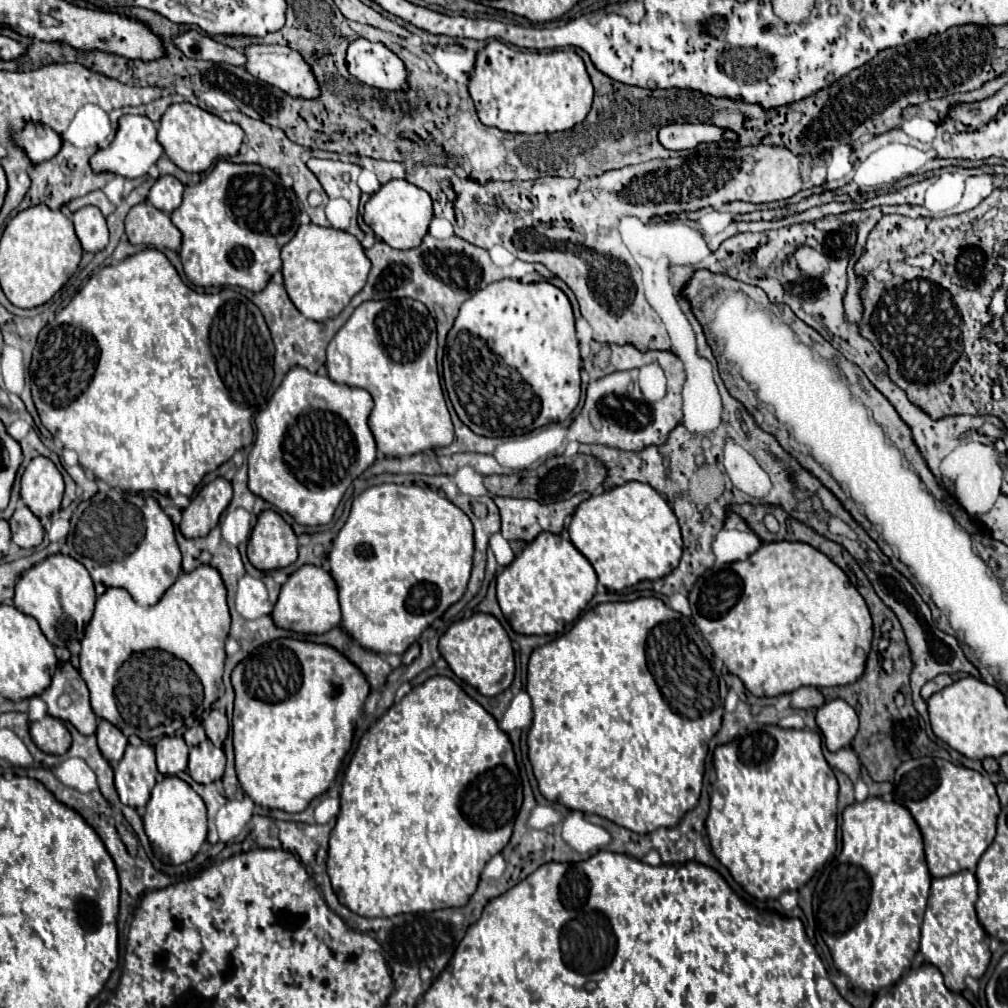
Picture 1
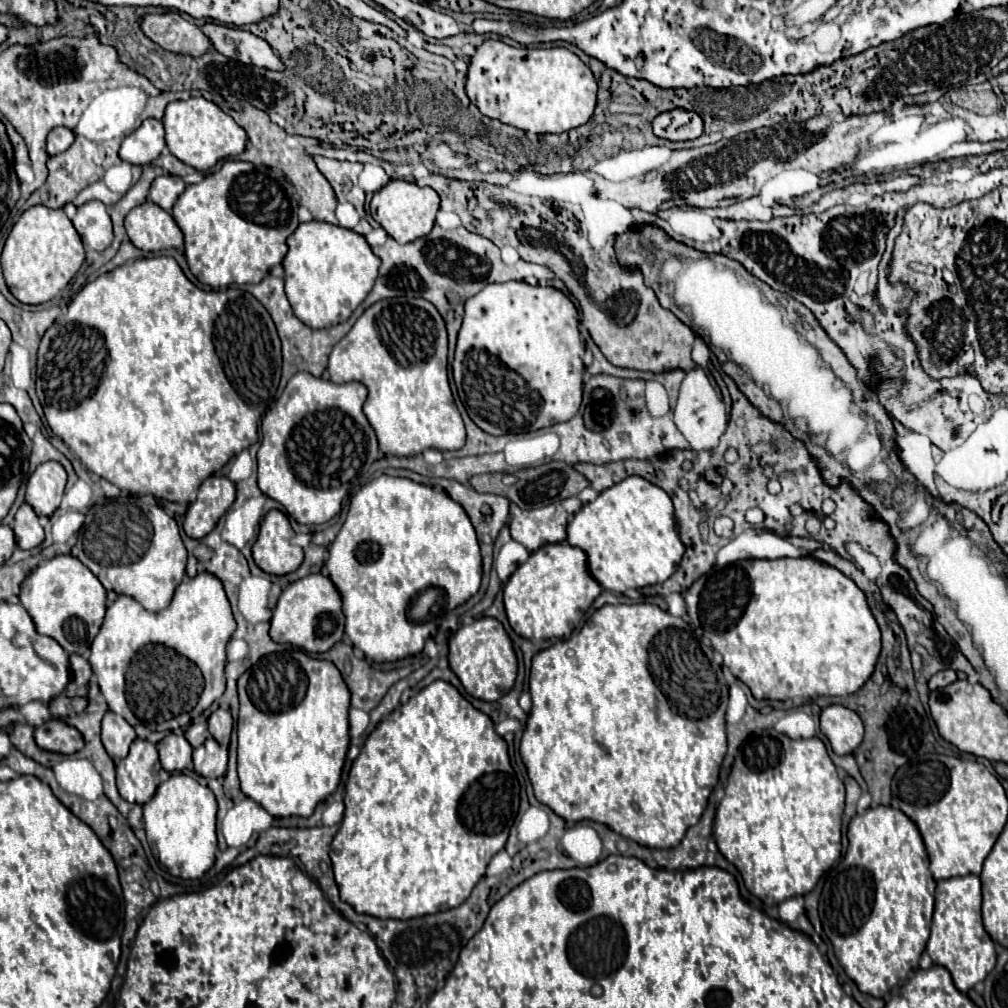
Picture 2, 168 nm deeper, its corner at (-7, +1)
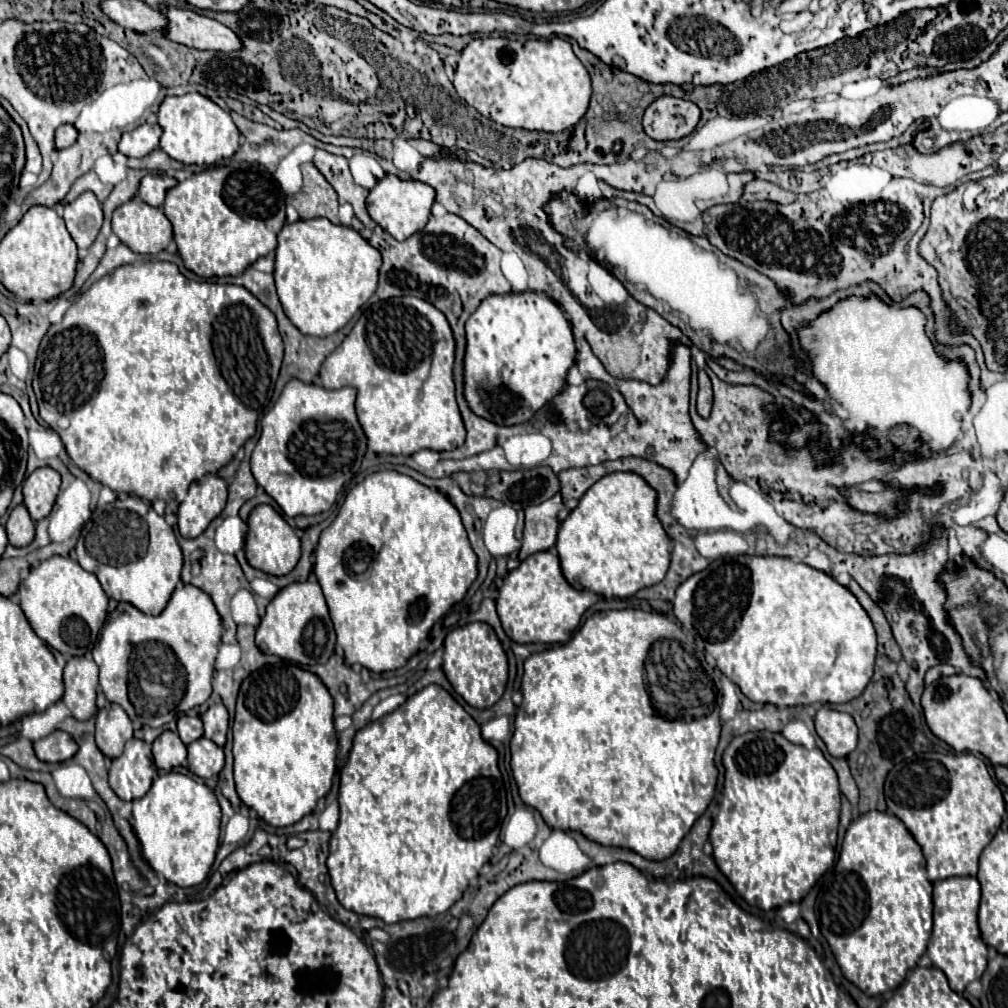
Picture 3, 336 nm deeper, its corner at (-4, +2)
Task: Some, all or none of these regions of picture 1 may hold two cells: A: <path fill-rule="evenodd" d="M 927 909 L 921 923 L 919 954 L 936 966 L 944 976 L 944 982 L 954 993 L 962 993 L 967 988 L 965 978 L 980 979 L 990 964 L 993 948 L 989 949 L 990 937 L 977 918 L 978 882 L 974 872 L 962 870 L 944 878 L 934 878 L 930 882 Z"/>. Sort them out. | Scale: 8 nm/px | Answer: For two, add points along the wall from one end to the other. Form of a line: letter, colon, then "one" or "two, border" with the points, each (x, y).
A: one

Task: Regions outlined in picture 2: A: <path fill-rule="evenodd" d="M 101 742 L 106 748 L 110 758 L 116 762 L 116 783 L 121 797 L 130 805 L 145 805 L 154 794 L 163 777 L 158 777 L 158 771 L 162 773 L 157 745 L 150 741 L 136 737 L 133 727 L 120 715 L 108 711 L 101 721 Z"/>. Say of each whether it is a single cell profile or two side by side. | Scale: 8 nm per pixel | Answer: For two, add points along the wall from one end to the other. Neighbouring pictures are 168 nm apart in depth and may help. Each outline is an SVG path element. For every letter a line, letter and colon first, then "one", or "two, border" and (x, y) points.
A: two, border (137, 738), (130, 744), (127, 754), (116, 763)

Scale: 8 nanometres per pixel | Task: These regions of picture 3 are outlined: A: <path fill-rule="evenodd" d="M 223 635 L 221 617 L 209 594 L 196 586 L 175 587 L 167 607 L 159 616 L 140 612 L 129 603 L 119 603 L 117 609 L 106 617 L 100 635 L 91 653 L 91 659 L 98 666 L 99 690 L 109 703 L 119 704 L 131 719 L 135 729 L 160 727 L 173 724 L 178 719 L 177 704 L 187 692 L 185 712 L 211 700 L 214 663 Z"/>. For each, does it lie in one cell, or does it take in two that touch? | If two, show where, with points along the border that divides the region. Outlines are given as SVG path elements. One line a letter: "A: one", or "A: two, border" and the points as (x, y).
A: one

